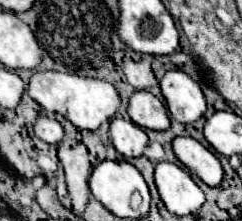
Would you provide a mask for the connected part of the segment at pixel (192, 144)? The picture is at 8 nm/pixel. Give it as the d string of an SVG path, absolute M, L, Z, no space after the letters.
M175 137L173 141L173 151L177 159L191 171L195 173L205 185L217 187L223 181L223 167L219 159L203 147L199 141L191 137Z

